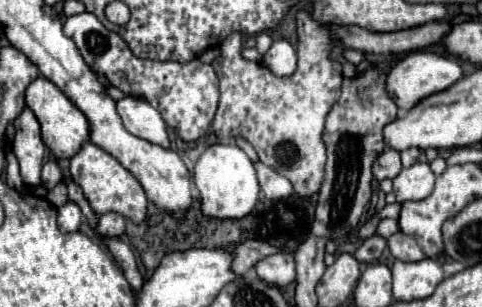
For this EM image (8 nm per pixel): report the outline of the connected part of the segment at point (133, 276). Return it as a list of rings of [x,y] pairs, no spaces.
[[[103,238],[103,242],[109,248],[109,252],[113,254],[113,258],[117,260],[117,264],[123,268],[125,278],[129,280],[129,284],[133,286],[133,290],[139,290],[141,284],[143,284],[143,278],[141,278],[141,274],[137,270],[135,256],[133,256],[131,248],[125,242],[121,242],[119,238]]]

